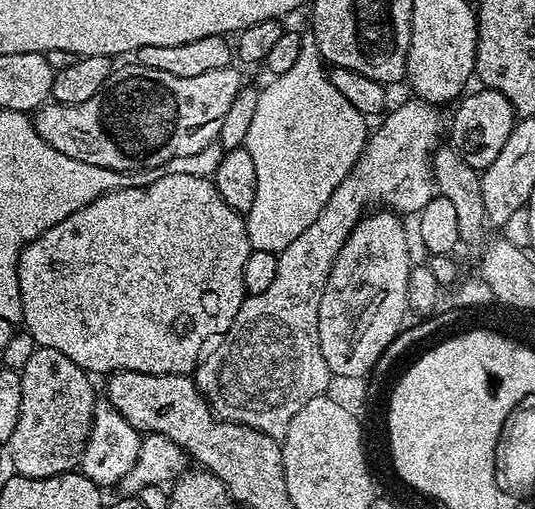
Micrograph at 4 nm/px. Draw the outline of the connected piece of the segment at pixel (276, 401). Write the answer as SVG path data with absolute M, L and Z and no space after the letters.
M417 98L409 99L395 108L393 105L381 117L382 125L375 132L373 129L369 133L362 153L358 155L358 161L354 163L344 182L340 182L340 186L332 190L332 198L328 198L316 222L312 222L312 226L308 226L308 230L304 230L304 234L300 234L300 238L296 238L292 246L277 253L278 265L272 286L255 296L247 295L226 335L205 353L204 362L199 363L193 373L194 383L211 405L227 404L230 408L243 408L241 419L268 434L273 440L281 442L286 437L288 422L296 418L296 414L300 414L302 407L308 406L312 398L323 395L330 380L332 381L330 367L328 362L324 362L324 354L320 350L320 298L324 294L328 274L344 242L350 237L350 231L375 206L381 206L395 214L417 214L424 210L424 206L428 206L428 202L432 202L436 194L432 161L434 151L440 147L441 140L438 139L441 136L443 139L444 136L444 120L442 124L442 116L438 113L441 111L435 105Z

